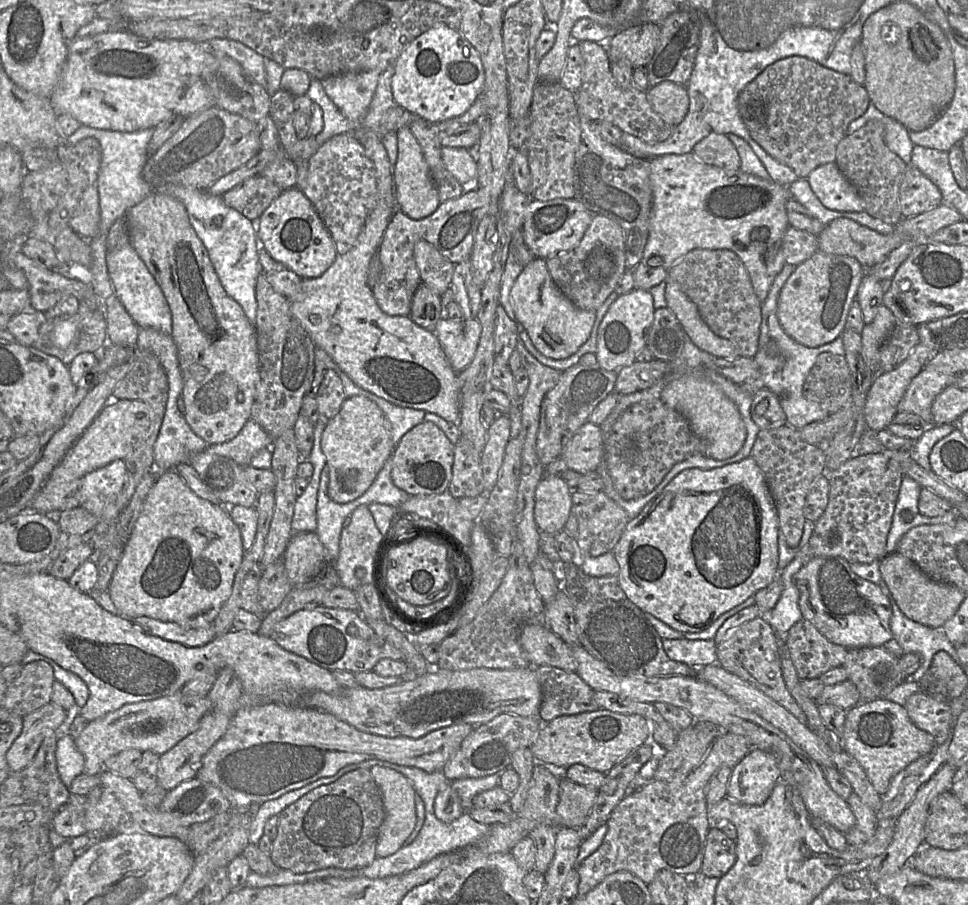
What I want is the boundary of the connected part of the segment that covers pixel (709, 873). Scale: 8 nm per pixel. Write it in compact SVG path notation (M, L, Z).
M711 826L706 837L705 852L700 873L706 877L721 878L736 861L736 843L720 829Z

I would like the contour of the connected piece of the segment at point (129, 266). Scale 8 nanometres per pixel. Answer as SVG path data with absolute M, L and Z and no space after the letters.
M131 244L106 252L106 265L114 292L140 328L154 328L172 335L172 314L159 284Z

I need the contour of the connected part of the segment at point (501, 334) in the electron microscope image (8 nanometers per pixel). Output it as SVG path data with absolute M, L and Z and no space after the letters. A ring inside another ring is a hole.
M501 304L496 310L494 359L508 364L516 349L519 332L516 323L510 319Z

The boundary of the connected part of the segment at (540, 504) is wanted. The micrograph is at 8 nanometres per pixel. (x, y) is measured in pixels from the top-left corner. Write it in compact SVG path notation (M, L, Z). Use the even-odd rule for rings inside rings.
M545 475L535 494L535 520L541 532L564 530L572 510L572 489L558 475Z

